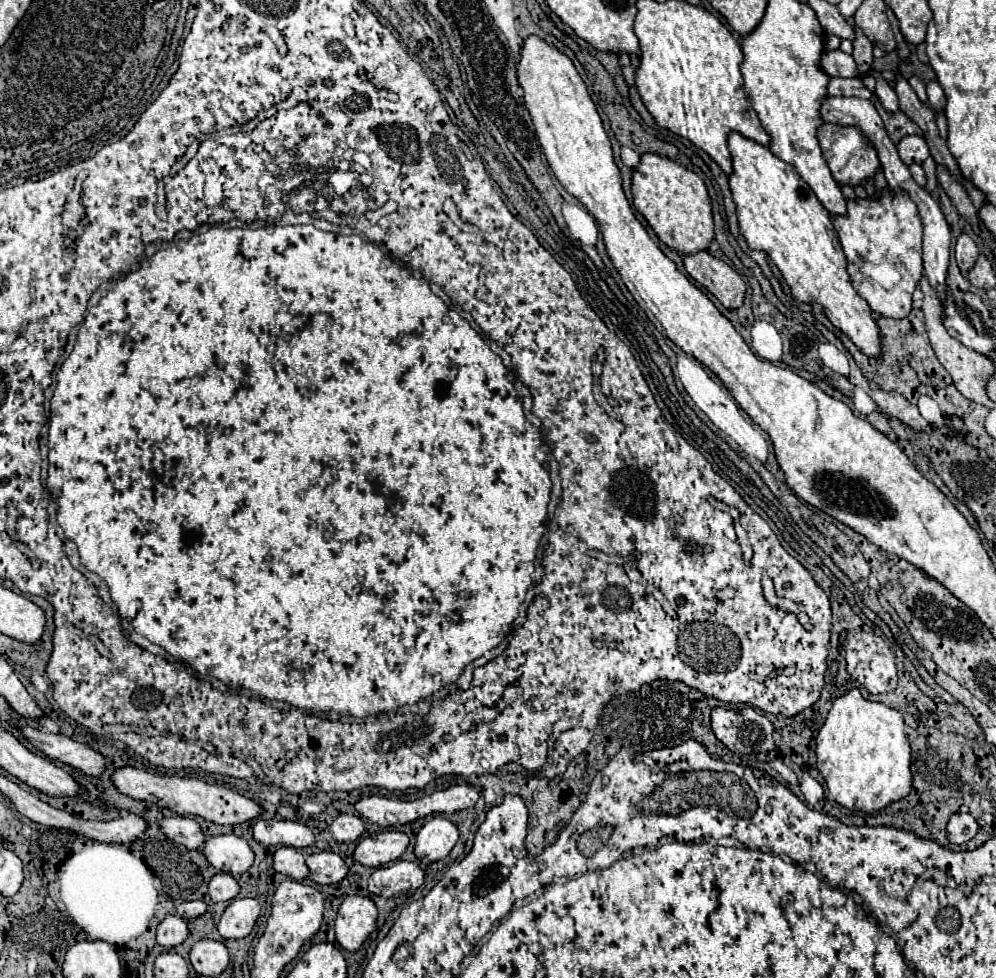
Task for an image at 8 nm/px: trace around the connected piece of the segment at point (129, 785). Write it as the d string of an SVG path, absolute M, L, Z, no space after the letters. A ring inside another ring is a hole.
M124 767L118 769L112 775L114 785L118 787L120 793L126 793L134 799L156 803L160 807L168 807L180 815L196 815L204 817L208 821L214 821L218 825L236 825L244 821L258 819L262 815L262 807L238 793L236 789L216 785L216 783L206 783L202 779L186 779L186 777L168 777L168 775L158 775L158 773L148 773L144 769L134 769L134 767Z

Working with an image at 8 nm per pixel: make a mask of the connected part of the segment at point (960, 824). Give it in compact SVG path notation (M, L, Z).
M954 813L948 821L948 839L954 845L962 845L968 843L976 831L978 831L978 823L970 813Z

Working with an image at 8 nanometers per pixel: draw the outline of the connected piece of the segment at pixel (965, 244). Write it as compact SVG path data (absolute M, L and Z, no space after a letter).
M962 233L958 237L958 243L956 243L956 263L960 267L962 273L970 271L978 259L978 245L974 243L974 239L968 235L968 233Z

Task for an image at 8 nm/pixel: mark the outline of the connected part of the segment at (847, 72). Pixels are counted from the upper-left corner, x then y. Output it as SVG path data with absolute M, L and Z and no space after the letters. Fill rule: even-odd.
M824 51L820 59L820 67L830 77L858 77L856 63L852 55L838 51Z

